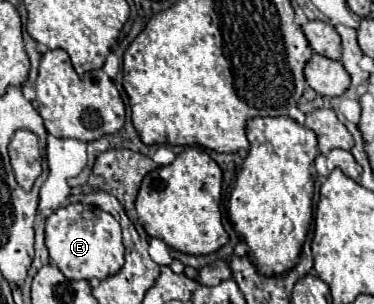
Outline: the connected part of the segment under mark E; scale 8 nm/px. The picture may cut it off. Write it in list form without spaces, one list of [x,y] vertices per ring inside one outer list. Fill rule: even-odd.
[[[69,204],[55,210],[47,218],[45,226],[45,244],[49,248],[51,262],[69,278],[69,280],[91,280],[91,278],[107,278],[115,274],[125,262],[125,248],[121,238],[119,222],[89,204]]]

